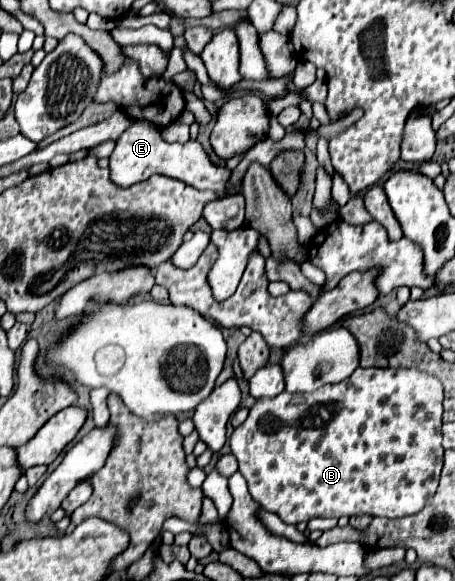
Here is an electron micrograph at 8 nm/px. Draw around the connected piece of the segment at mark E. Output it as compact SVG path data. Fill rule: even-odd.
M140 120L140 122L134 122L116 140L116 148L110 156L110 174L112 174L112 180L122 188L142 182L150 178L152 174L162 174L162 176L180 180L184 184L190 184L198 190L216 192L216 196L222 198L230 194L228 176L232 174L232 170L226 166L214 164L198 140L188 140L184 144L180 142L170 144L160 136L158 128L152 128L152 124L146 124L146 120Z

